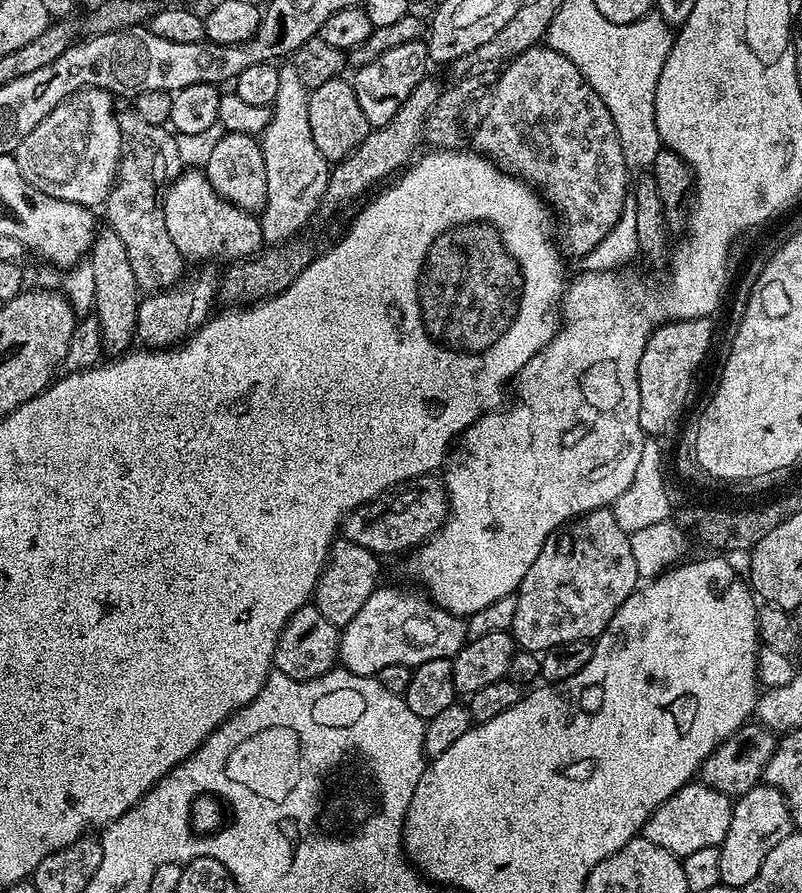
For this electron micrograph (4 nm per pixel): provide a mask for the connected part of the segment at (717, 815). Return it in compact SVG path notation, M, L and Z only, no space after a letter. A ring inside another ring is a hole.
M693 782L682 786L669 800L662 802L658 810L645 822L643 836L654 846L670 850L670 854L681 858L694 854L694 850L719 848L730 830L733 801L723 796L718 790L708 788L705 784Z

